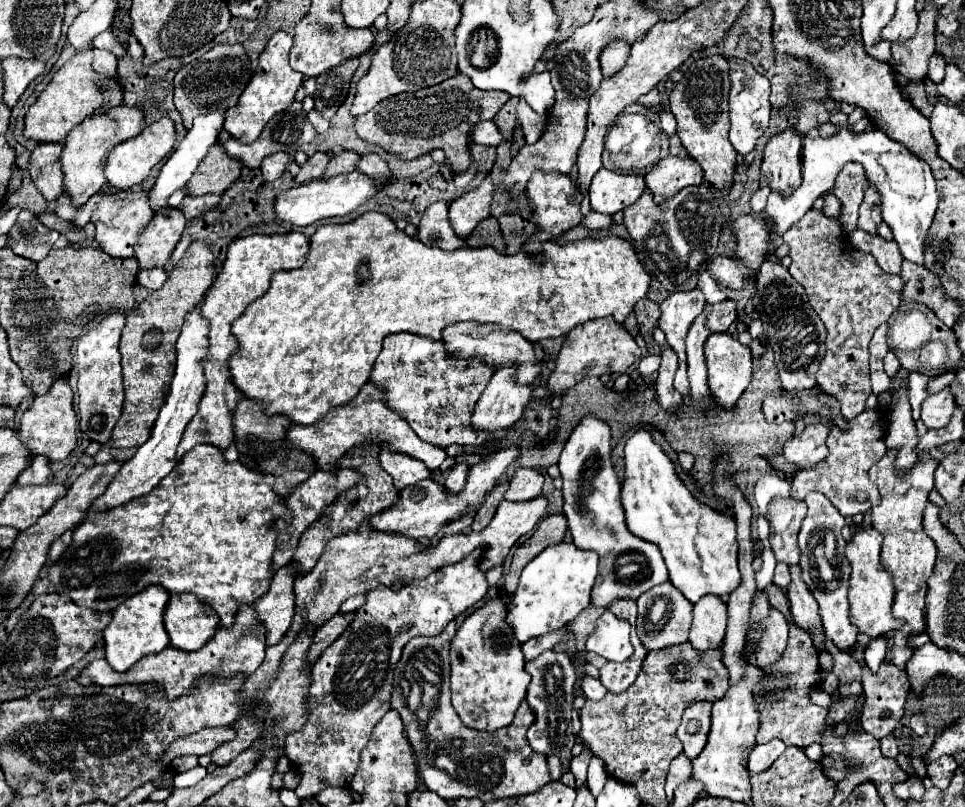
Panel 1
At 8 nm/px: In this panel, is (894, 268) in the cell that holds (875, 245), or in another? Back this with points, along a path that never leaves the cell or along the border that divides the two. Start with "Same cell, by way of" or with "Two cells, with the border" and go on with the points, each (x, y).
Same cell, by way of (892, 265)

